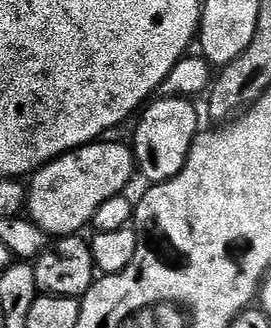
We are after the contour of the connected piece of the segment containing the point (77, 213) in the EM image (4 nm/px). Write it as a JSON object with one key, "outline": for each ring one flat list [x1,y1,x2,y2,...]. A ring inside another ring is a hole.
{"outline":[[109,141,88,143,77,151,68,151,33,172,27,183,27,215,46,236,60,237,84,232,84,227,92,224,99,205,122,194,133,175,135,179,132,146,105,142]]}

